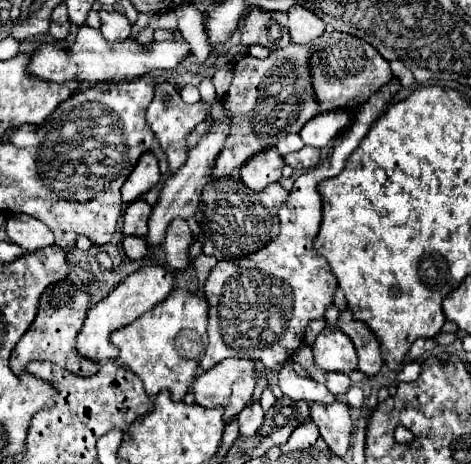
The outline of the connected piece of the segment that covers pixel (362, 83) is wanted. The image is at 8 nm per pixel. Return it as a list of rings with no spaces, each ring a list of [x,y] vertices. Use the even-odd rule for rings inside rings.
[[[324,33],[312,41],[312,87],[316,91],[316,101],[320,101],[320,113],[334,109],[356,109],[366,103],[372,93],[392,79],[388,61],[362,39],[348,33]]]

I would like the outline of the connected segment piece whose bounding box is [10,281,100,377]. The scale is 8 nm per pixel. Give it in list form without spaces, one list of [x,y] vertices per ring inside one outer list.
[[[68,281],[50,285],[40,299],[40,311],[34,323],[30,325],[30,329],[24,333],[24,337],[18,341],[18,345],[10,355],[10,369],[14,371],[14,375],[20,375],[22,371],[26,371],[26,365],[30,361],[50,361],[80,377],[98,373],[100,369],[98,363],[88,361],[76,353],[76,335],[86,319],[88,307],[90,307],[90,295],[80,287],[74,287]]]

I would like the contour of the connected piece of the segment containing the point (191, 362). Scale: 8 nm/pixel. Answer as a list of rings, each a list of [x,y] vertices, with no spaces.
[[[174,289],[164,303],[158,303],[134,323],[116,329],[110,335],[110,343],[120,349],[118,365],[140,377],[148,395],[156,395],[166,389],[170,391],[172,401],[182,401],[196,379],[198,361],[206,351],[206,315],[208,303],[204,295]]]

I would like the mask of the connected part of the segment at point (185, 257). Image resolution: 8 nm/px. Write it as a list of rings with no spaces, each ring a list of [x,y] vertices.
[[[174,219],[166,231],[164,239],[164,253],[166,263],[174,271],[186,271],[190,267],[188,249],[192,245],[192,231],[184,219]]]

